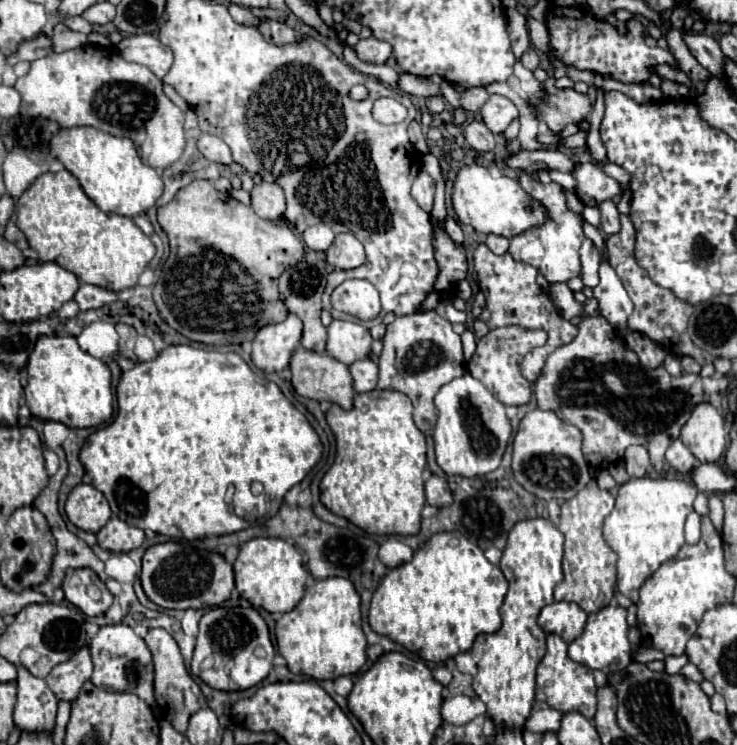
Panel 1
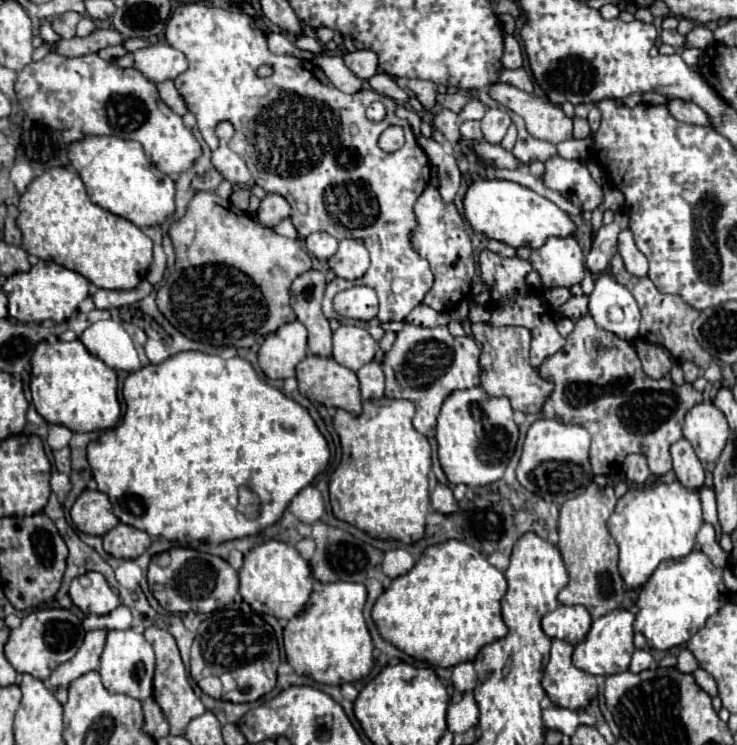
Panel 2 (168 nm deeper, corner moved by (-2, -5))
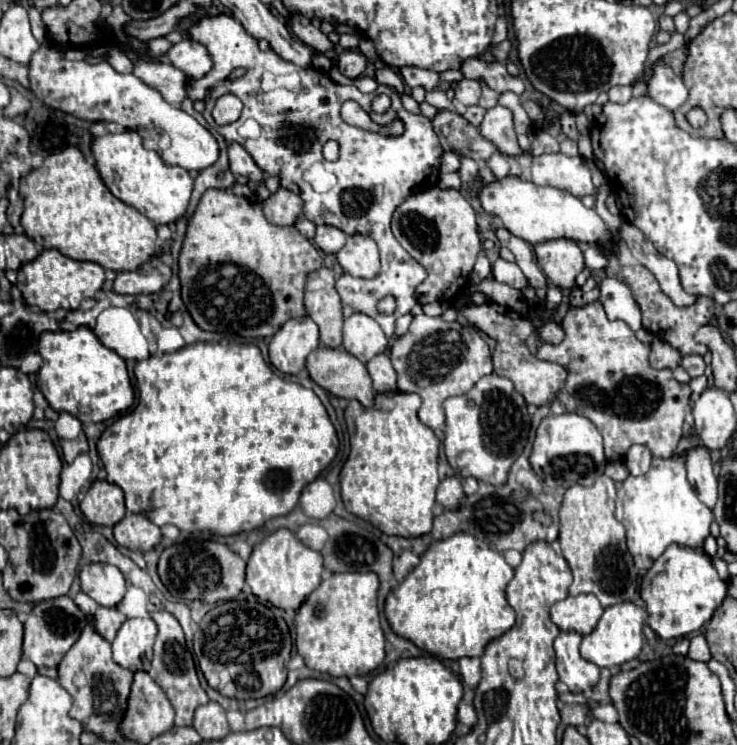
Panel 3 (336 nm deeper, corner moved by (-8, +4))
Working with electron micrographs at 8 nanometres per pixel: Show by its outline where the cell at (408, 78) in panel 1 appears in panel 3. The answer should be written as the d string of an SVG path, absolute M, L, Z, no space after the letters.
M463 78L461 82L457 82L455 86L455 98L459 102L463 102L465 106L471 106L471 104L477 104L479 98L481 98L481 84L477 80L467 80Z

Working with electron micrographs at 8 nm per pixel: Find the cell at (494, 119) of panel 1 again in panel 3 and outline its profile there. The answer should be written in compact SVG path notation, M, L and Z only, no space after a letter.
M497 104L495 108L487 110L483 122L479 124L479 132L489 142L493 142L501 154L507 154L507 156L521 154L521 148L517 144L517 136L513 130L513 116L507 108Z

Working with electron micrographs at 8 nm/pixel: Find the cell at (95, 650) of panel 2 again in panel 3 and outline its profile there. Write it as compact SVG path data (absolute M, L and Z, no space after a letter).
M99 606L97 612L93 614L93 626L97 628L97 632L105 638L105 640L113 640L117 630L121 628L121 624L127 620L125 614L121 614L117 608L105 608Z

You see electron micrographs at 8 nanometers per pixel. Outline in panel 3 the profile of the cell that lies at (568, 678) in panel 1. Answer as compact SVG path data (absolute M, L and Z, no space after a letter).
M561 632L555 640L559 680L565 682L571 692L589 692L599 680L599 666L579 654L581 638L577 632Z

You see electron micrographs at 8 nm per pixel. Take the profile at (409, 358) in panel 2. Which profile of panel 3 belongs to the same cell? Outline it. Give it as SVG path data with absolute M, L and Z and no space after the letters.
M419 314L413 318L409 330L399 336L391 346L391 362L397 372L397 388L401 392L415 392L421 396L423 404L419 408L419 420L427 424L431 430L441 430L445 426L445 414L443 414L443 400L449 396L461 396L473 388L473 384L493 372L491 364L491 350L487 342L479 336L479 332L473 326L461 326L459 322L445 322L441 318Z

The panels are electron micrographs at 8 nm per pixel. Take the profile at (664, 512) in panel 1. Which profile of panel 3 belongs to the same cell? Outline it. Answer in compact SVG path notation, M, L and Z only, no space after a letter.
M679 454L667 460L655 458L651 470L643 476L627 476L617 490L615 518L627 530L627 546L633 554L635 566L649 570L669 544L701 548L705 536L709 536L713 512L697 498L687 480L685 454Z

